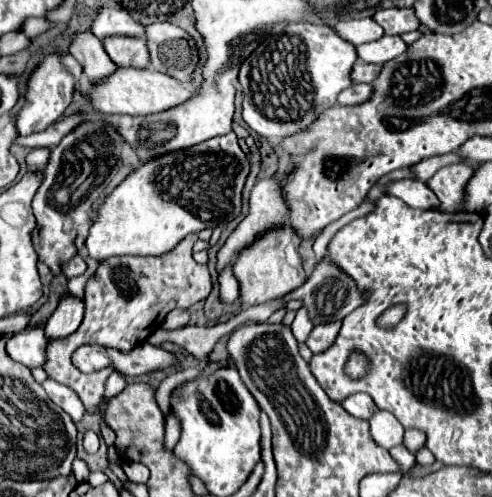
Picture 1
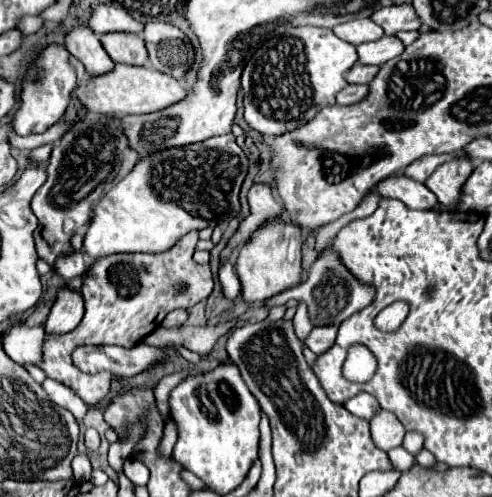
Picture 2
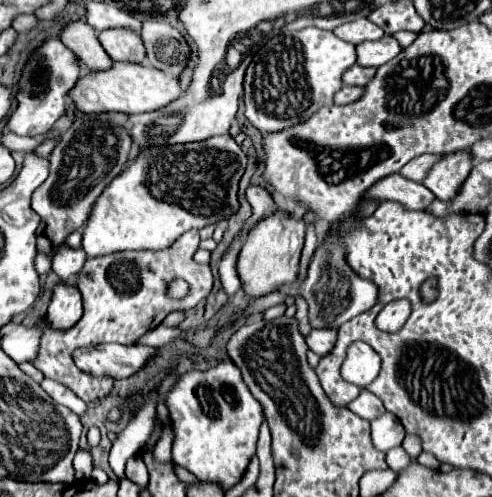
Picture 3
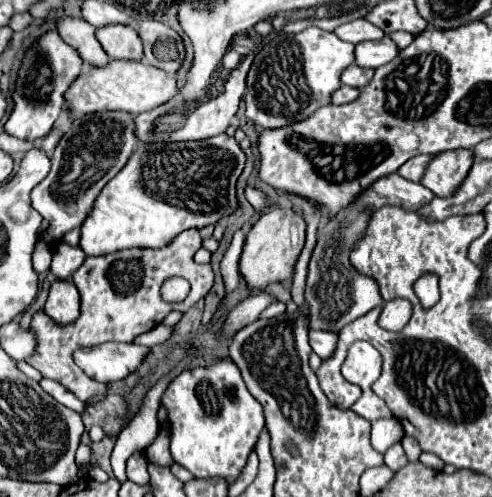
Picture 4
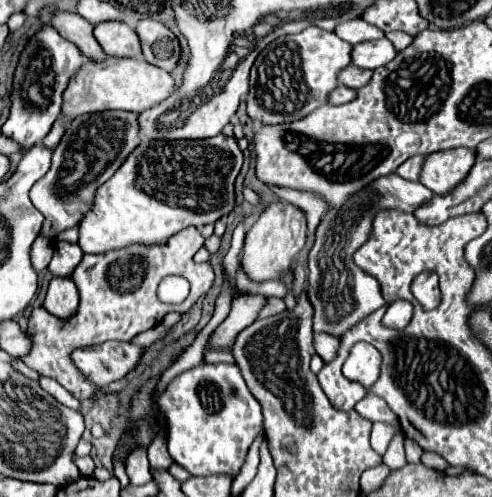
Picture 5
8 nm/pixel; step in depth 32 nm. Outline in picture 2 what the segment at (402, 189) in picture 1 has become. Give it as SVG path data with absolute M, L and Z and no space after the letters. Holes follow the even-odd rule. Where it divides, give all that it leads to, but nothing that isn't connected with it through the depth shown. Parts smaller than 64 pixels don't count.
M398 174L378 182L372 188L372 192L376 192L382 198L396 198L412 210L430 210L438 202L436 196L424 184Z

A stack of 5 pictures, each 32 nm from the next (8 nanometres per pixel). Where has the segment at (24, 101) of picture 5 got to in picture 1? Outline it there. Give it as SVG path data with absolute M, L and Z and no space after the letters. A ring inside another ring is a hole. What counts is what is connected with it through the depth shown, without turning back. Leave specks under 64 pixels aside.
M48 52L44 56L44 60L32 70L32 74L26 82L26 94L24 94L26 104L16 116L16 130L20 136L28 136L28 134L46 130L50 124L54 124L58 118L62 118L64 110L72 102L76 80L70 74L70 70L62 64L62 58L64 58L62 52Z

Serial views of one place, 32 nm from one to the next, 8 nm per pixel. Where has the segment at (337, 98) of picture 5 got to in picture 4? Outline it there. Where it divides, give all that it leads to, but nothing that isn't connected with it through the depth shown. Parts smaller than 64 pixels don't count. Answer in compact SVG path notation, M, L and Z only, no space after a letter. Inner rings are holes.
M340 86L340 88L332 94L332 104L348 104L348 102L356 100L356 96L358 96L358 88Z

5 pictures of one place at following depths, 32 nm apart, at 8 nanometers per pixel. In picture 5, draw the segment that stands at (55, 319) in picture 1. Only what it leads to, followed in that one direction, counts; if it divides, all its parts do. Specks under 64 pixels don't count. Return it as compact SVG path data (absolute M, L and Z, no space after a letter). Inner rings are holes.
M54 276L50 280L44 308L52 312L58 318L68 318L78 308L78 290L76 284L70 278L58 278Z

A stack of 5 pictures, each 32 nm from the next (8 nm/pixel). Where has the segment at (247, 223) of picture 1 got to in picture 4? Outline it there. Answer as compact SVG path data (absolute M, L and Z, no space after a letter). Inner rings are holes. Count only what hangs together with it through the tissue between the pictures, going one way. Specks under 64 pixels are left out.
M246 186L246 192L244 192L244 194L246 194L246 200L248 200L258 212L264 212L264 210L266 210L268 202L266 202L266 196L264 196L260 190Z

